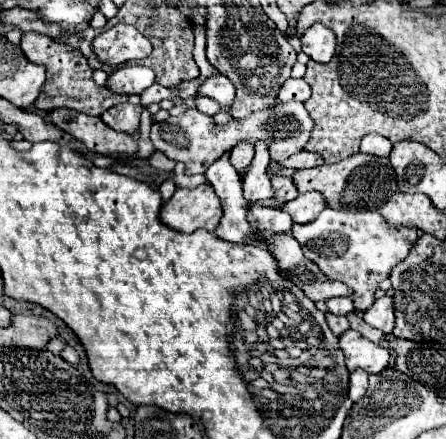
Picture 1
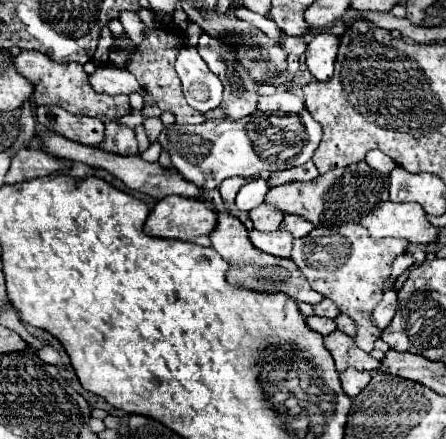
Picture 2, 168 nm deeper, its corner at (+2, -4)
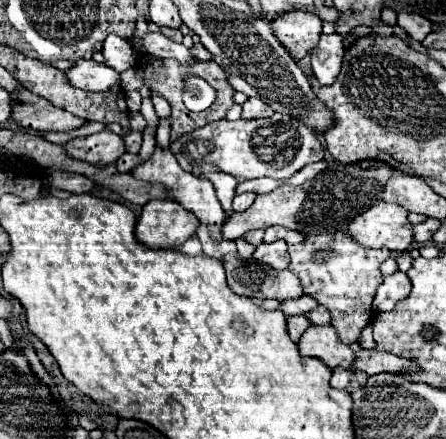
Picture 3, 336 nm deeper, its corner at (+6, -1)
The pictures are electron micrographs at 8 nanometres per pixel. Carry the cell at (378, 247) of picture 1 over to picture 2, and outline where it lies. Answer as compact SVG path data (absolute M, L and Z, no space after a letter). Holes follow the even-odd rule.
M341 224L341 226L317 226L305 238L293 240L291 258L301 268L311 288L331 298L343 314L355 320L357 336L355 342L361 350L371 352L379 330L369 322L369 314L375 304L383 298L383 282L391 276L393 260L409 250L409 242L403 238L369 238L369 232L361 224Z

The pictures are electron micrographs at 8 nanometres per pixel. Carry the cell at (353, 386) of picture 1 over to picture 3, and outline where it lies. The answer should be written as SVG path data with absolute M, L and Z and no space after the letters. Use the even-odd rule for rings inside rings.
M335 367L333 369L333 377L331 377L331 387L335 387L335 389L347 389L351 379L353 379L353 371L343 369L343 367Z

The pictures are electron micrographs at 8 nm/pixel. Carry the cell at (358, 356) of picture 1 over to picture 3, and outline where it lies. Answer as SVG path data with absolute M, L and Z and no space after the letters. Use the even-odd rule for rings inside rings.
M311 325L297 343L301 357L315 357L321 359L329 369L345 367L349 369L355 361L355 353L339 341L333 327L315 327Z

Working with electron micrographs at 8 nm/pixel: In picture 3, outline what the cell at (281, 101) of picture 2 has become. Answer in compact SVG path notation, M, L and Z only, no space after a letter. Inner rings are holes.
M247 99L243 103L243 113L241 113L243 119L261 119L261 117L271 117L271 115L273 115L273 109L261 99Z

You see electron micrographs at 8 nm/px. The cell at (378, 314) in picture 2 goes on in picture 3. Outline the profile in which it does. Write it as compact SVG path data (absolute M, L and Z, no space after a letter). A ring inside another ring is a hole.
M395 271L393 275L385 277L373 299L373 313L391 311L397 305L397 301L401 301L409 295L409 291L411 291L411 281L409 281L407 273Z

